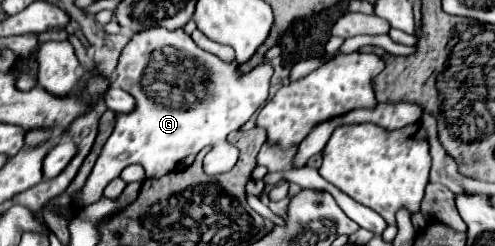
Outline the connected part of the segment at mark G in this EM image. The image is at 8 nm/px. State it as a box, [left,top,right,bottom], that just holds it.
[74,28,274,206]

